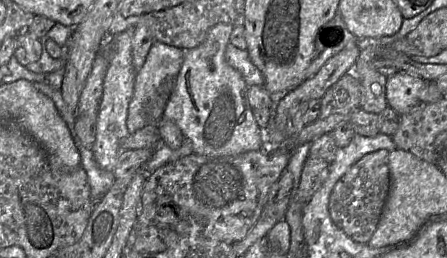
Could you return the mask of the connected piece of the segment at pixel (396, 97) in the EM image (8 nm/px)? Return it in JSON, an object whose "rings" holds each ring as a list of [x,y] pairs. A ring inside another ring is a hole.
{"rings":[[[398,72],[388,78],[386,83],[386,100],[388,106],[399,115],[417,108],[420,95],[427,86],[427,81],[419,76]]]}

